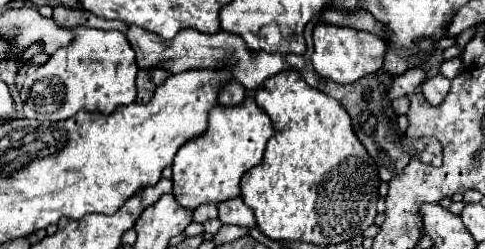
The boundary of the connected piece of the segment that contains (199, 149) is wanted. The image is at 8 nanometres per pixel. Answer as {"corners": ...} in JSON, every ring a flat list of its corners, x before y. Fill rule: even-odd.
{"corners":[[246,98,246,102,236,108,214,106,208,116,208,132,186,142,174,156,172,194,176,202,182,208,196,210,202,204,220,204,240,196,242,176,262,162,266,142,272,136,274,130,268,114,264,114,252,98]]}

